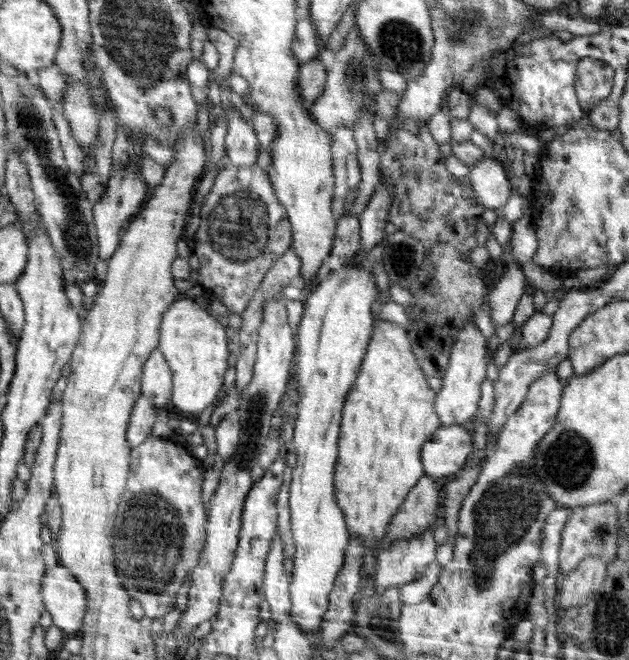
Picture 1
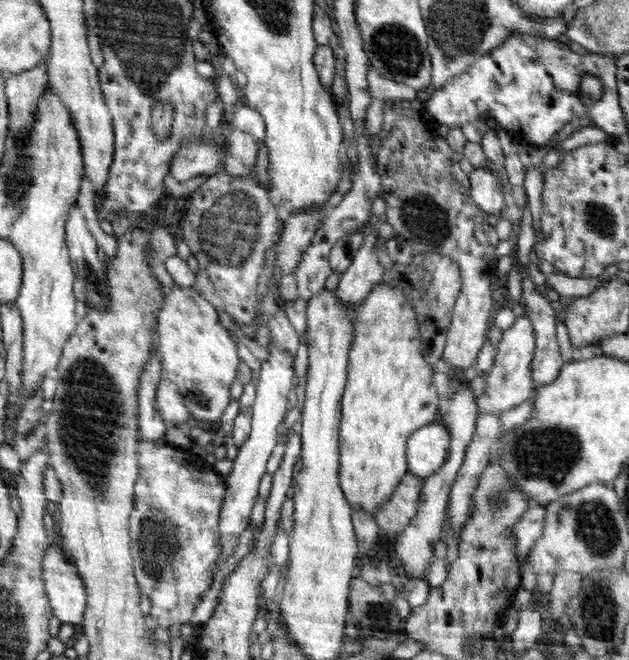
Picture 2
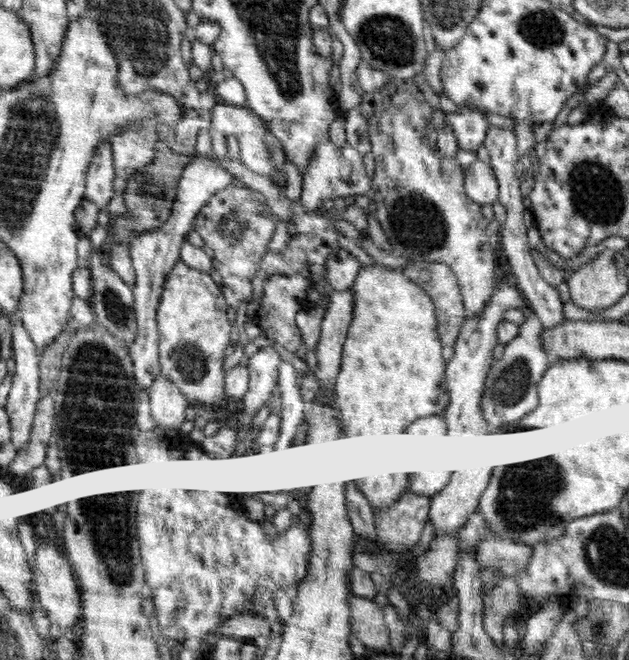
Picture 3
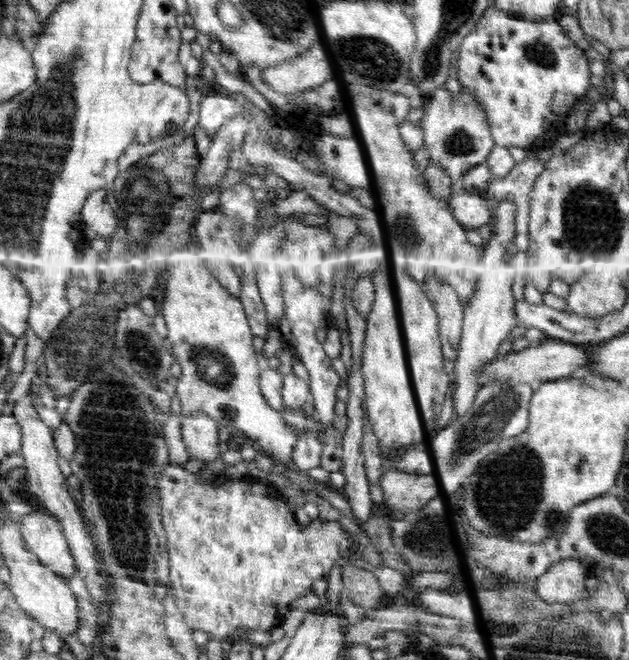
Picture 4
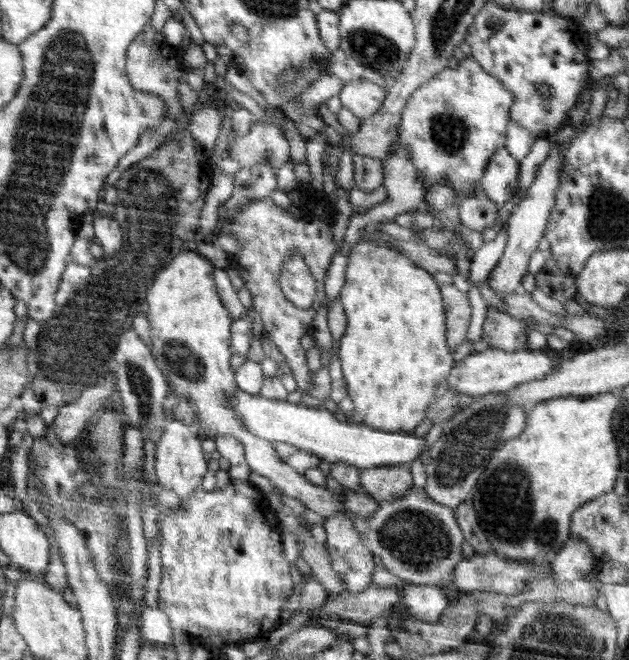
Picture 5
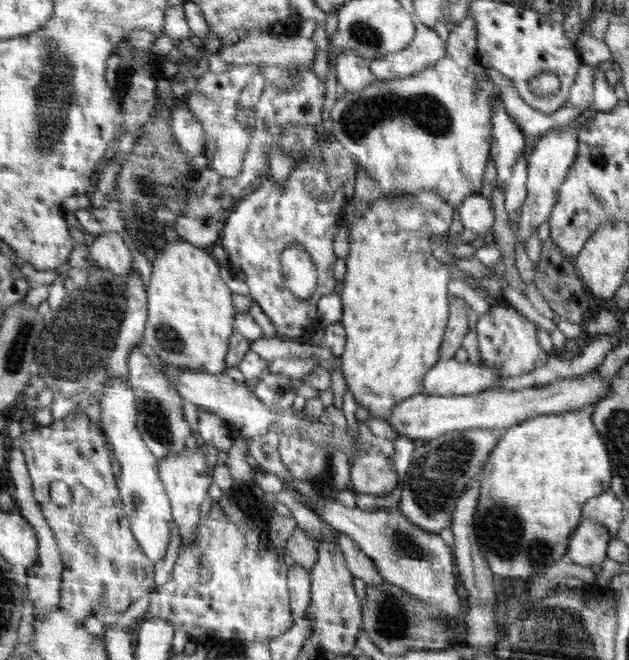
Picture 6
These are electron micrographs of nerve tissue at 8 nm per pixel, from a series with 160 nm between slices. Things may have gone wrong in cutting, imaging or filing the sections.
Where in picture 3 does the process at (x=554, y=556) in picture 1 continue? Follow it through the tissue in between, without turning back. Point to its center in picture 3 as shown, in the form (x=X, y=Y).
(x=511, y=559)

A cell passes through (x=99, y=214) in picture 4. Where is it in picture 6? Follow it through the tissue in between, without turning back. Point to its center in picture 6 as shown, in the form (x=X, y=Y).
(x=110, y=252)

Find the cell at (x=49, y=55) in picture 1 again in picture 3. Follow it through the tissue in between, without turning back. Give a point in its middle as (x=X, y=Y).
(x=4, y=50)

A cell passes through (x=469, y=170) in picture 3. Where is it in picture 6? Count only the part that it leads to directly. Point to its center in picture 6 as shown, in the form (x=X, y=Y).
(x=476, y=214)

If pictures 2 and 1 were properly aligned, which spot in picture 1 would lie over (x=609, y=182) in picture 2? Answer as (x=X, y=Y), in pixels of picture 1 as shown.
(x=612, y=176)

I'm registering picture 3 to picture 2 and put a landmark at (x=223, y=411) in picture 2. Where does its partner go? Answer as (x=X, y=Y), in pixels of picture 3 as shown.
(x=207, y=383)

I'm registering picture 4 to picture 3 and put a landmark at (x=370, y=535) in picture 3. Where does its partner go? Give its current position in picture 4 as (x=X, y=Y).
(x=383, y=513)

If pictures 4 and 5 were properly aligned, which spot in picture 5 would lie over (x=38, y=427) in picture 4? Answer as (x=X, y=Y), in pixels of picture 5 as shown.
(x=30, y=431)

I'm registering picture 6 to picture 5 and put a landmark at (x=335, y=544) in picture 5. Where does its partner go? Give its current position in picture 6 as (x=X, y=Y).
(x=330, y=546)

